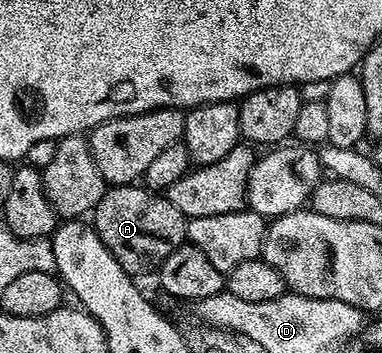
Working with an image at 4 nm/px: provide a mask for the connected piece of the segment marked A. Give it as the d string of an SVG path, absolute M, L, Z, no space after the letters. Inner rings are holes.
M142 185L111 186L92 212L94 232L118 264L131 273L161 268L162 262L187 242L187 222L186 216L166 199L165 194L148 191Z

